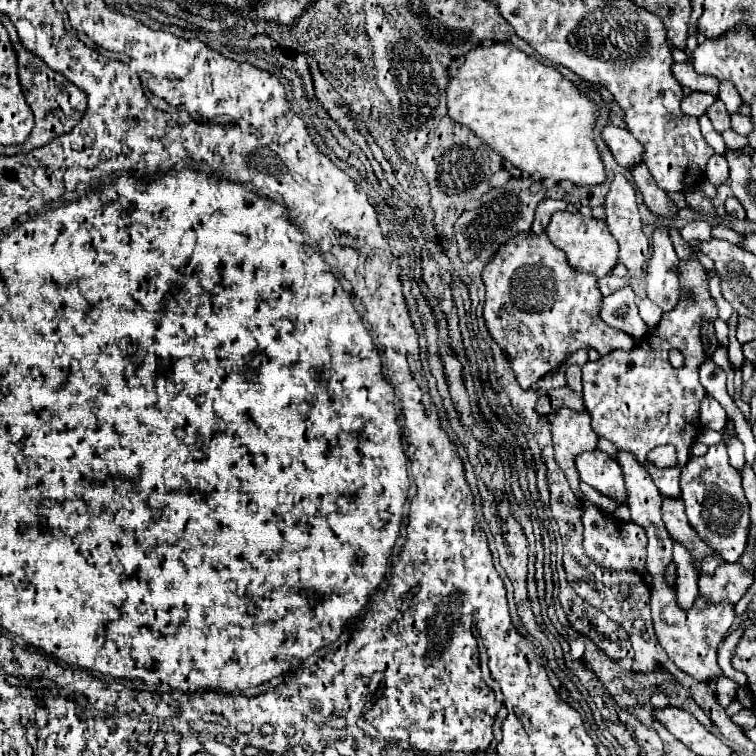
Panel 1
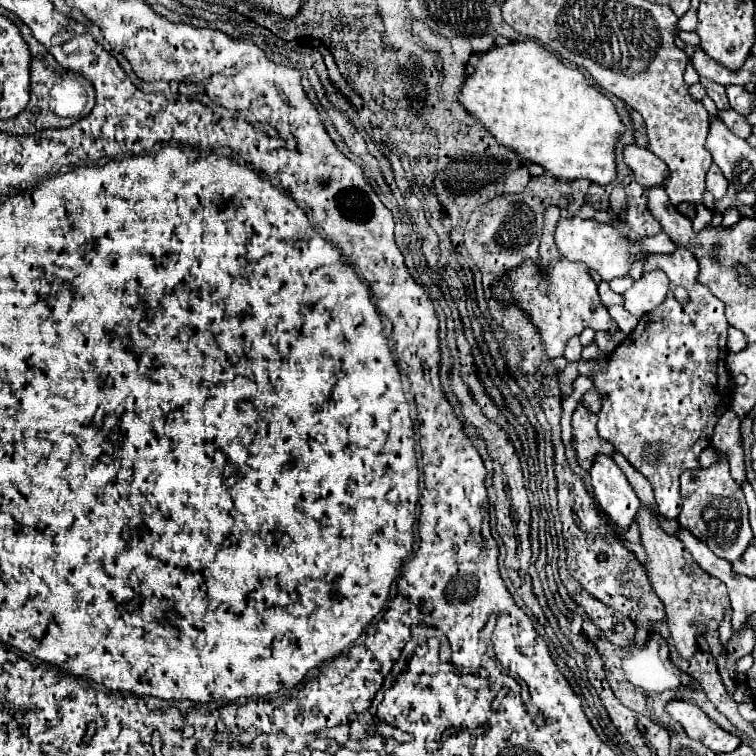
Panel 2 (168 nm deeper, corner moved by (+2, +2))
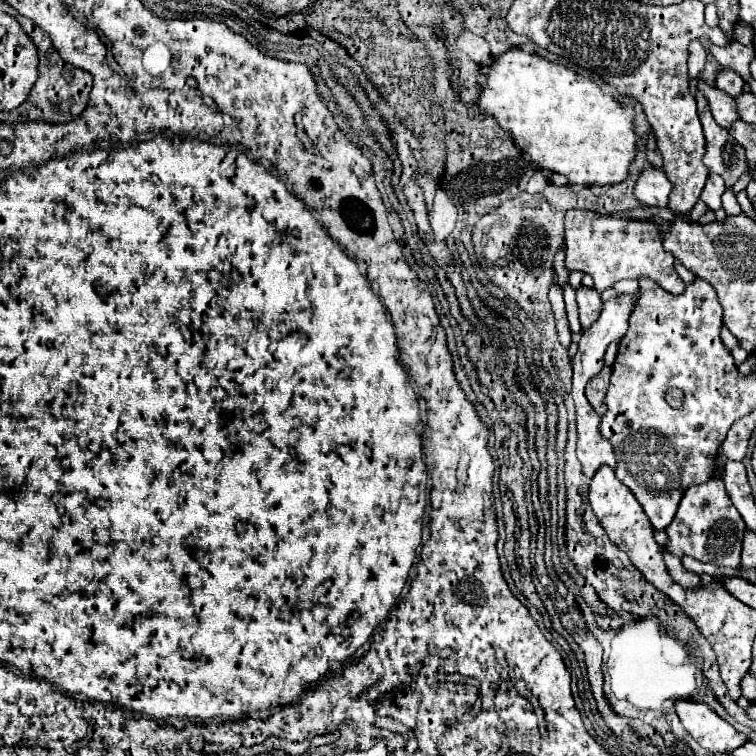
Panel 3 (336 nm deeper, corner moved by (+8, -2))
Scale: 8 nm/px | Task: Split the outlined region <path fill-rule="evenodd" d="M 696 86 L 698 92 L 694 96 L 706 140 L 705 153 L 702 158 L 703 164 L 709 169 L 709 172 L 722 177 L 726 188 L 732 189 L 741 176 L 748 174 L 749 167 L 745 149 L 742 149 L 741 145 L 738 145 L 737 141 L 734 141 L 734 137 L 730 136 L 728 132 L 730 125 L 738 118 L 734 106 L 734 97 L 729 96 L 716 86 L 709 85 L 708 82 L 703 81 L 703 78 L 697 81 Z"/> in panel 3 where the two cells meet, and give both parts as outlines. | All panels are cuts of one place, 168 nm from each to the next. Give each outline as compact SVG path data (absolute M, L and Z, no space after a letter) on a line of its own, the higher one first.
M699 79L696 83L697 90L708 101L710 113L717 125L724 129L728 129L738 118L736 108L734 106L734 97L729 96L722 89L711 86L708 82Z
M700 92L694 96L706 140L703 164L709 172L722 177L726 188L732 189L741 176L748 174L749 164L745 149L734 141L728 129L717 125L705 97Z

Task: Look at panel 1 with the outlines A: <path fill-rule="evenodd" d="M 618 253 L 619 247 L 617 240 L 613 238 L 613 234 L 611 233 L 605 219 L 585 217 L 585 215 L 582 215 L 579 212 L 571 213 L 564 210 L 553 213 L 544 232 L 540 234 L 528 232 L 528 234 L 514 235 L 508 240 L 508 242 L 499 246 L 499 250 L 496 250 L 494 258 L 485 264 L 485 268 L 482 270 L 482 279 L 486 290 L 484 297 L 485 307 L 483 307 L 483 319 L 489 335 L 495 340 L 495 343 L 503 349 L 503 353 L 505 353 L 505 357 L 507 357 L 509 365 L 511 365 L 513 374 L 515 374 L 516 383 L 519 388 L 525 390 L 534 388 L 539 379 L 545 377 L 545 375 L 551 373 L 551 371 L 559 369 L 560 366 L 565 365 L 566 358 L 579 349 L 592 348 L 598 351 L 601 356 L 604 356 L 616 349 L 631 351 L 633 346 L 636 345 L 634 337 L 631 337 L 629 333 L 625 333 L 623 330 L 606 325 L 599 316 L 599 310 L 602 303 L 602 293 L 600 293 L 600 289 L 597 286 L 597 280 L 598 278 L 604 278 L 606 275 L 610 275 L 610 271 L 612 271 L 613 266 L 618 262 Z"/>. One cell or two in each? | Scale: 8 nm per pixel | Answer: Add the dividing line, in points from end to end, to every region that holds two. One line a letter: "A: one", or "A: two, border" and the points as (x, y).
A: two, border (544, 232), (548, 239), (564, 252), (567, 261), (575, 269), (591, 273), (597, 278)

